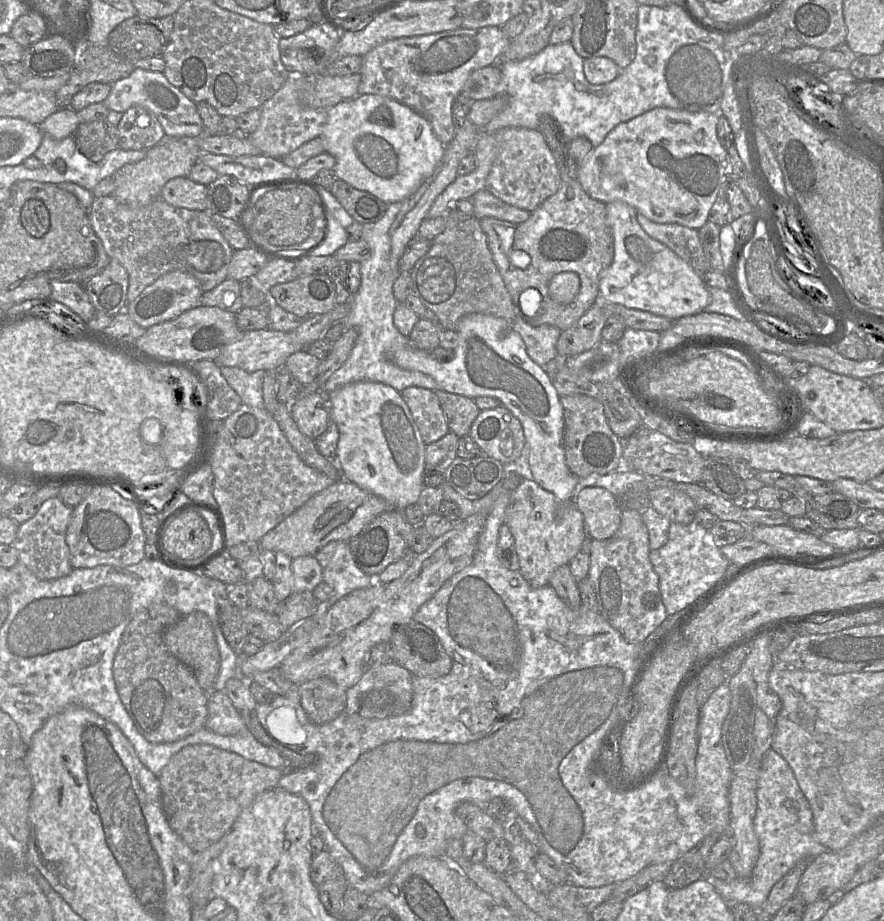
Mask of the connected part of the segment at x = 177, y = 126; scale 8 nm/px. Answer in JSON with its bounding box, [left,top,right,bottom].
[104,69,204,138]

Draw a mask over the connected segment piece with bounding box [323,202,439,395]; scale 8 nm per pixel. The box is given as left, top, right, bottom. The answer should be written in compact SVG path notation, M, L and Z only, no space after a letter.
M402 202L390 203L378 222L362 226L361 238L370 246L371 256L360 263L361 284L358 292L352 295L352 308L349 314L342 320L344 331L354 327L358 330L359 336L348 359L324 384L323 392L326 395L332 394L344 385L360 381L387 384L399 392L407 387L423 387L434 392L439 389L431 376L420 371L402 369L386 357L386 350L392 344L411 344L409 337L398 331L393 320L398 301L392 288L395 275L389 264L391 251L389 230L401 208Z

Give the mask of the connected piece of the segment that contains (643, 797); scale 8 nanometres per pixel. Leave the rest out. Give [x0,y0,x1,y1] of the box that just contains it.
[254,489,732,897]

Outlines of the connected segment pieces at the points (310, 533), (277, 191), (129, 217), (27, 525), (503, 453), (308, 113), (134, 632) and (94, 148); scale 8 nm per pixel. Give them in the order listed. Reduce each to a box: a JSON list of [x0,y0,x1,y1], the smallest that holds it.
[[258,478,391,559],[244,184,325,252],[89,195,235,304],[13,497,73,580],[469,405,525,465],[245,74,361,159],[113,604,208,743],[72,119,118,162]]

